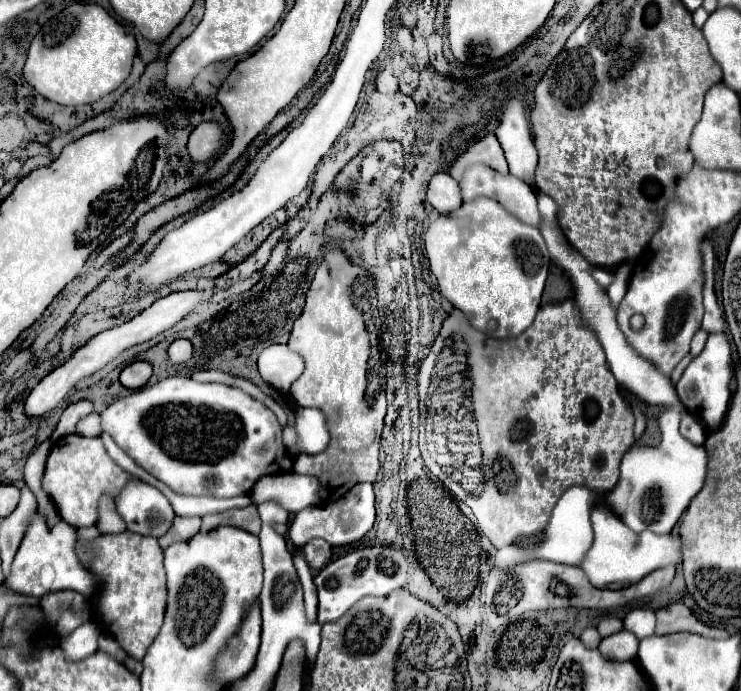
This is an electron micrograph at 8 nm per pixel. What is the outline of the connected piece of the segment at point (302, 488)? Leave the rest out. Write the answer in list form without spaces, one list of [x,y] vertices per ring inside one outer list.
[[[284,473],[284,475],[266,475],[256,481],[250,491],[254,505],[266,501],[276,501],[288,513],[298,513],[302,509],[320,507],[320,481],[312,475]]]

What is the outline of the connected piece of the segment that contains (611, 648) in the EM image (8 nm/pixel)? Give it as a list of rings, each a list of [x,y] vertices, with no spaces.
[[[620,631],[620,633],[614,633],[610,637],[604,637],[598,649],[610,661],[636,661],[638,643],[640,641],[636,637],[632,637],[632,633]]]

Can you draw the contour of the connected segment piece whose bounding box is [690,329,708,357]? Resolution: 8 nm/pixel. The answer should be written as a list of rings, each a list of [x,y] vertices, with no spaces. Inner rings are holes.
[[[698,329],[698,331],[696,331],[696,335],[694,335],[694,339],[692,339],[692,349],[690,349],[692,357],[696,357],[696,355],[698,355],[698,353],[704,349],[706,337],[708,337],[708,333],[706,333],[704,329]]]

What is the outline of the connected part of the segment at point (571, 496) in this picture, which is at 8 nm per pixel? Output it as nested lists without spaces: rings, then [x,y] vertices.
[[[570,487],[556,503],[554,511],[552,511],[552,517],[550,517],[550,523],[544,531],[544,541],[536,547],[530,547],[530,549],[522,549],[522,547],[504,547],[496,553],[496,559],[494,559],[494,569],[512,569],[514,565],[518,563],[524,563],[524,561],[532,561],[532,559],[544,559],[544,561],[552,561],[552,563],[560,563],[560,565],[572,565],[572,567],[578,567],[588,549],[592,547],[594,543],[594,535],[592,535],[592,523],[590,523],[590,513],[592,513],[592,507],[600,501],[600,497],[586,489],[586,487]]]

